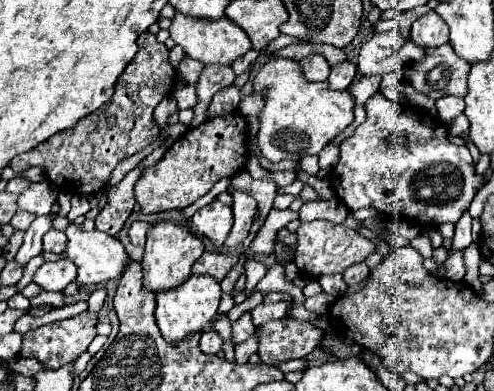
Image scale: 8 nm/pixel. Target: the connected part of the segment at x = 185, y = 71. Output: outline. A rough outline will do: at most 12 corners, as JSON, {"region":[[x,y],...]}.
{"region":[[183,57],[177,67],[183,81],[195,85],[201,75],[199,61]]}

